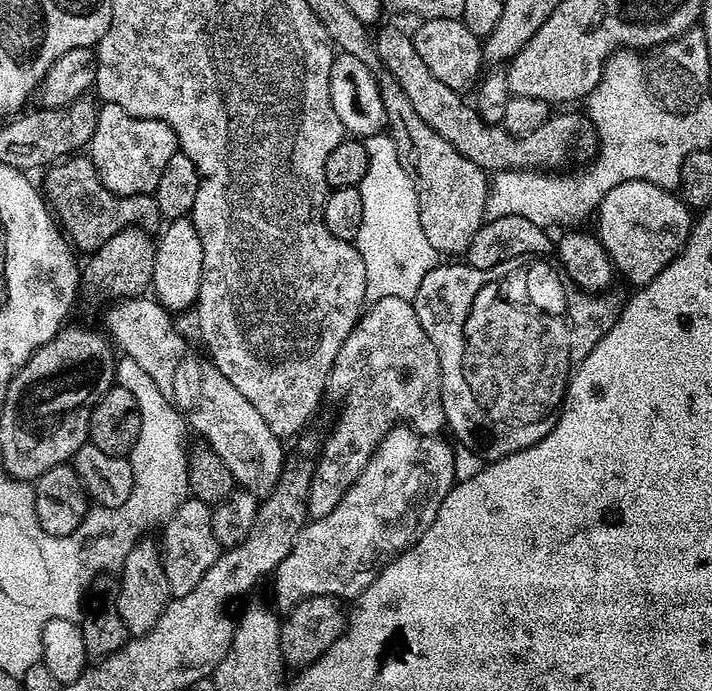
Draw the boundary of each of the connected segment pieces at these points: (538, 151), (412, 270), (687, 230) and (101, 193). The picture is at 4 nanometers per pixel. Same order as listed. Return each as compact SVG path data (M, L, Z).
M386 24L377 27L374 32L376 49L383 67L392 72L398 86L402 86L402 90L406 90L406 98L410 98L410 102L414 102L414 110L417 111L418 118L422 118L422 122L426 122L426 126L430 126L430 130L434 130L434 134L442 134L442 138L446 138L446 142L450 142L450 146L454 146L454 150L458 150L460 154L466 154L466 158L470 158L470 162L474 162L485 172L495 174L515 168L568 170L573 166L587 165L595 157L600 147L600 140L596 137L596 127L593 126L592 120L583 111L557 111L560 113L557 116L556 113L549 115L548 121L542 126L538 126L538 130L533 130L531 134L522 134L521 136L510 134L501 125L487 124L476 113L475 107L469 101L468 104L464 101L465 97L461 93L450 90L450 86L446 86L446 82L434 78L430 66L426 66L426 62L422 62L418 50L414 50L414 42L407 31L404 33L402 29L395 28L392 24Z
M377 134L364 140L366 152L370 154L370 166L366 166L366 178L359 184L364 199L364 233L355 241L356 249L364 254L368 263L366 294L369 301L390 298L412 300L422 286L422 278L438 263L438 254L422 230L418 214L418 194L410 174L402 170L391 136Z
M631 180L614 186L614 190L610 190L606 198L602 198L600 207L594 213L595 220L594 235L608 252L615 271L619 275L621 272L632 286L643 286L649 284L684 249L684 243L692 232L694 216L688 205L675 191L658 186L654 182Z
M76 154L71 158L65 158L51 165L44 174L43 195L51 211L58 214L59 223L70 237L71 243L77 249L80 247L84 254L95 252L123 228L135 226L152 234L161 227L162 217L155 195L119 196L114 194L101 182L100 175L96 173L96 167L92 165L87 155Z

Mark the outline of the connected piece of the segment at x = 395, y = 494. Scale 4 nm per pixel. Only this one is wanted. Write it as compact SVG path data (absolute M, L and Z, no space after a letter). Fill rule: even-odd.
M397 426L391 428L391 430L386 433L382 438L382 442L374 450L370 462L366 462L366 466L362 470L360 477L350 486L350 490L346 490L342 502L338 502L338 506L336 506L334 510L330 510L330 514L326 514L326 518L318 518L317 520L309 519L308 523L304 525L304 528L298 534L298 538L290 550L290 554L286 554L286 558L282 558L282 562L276 567L270 583L272 583L273 596L271 599L274 601L277 609L287 610L311 596L355 598L360 595L362 590L366 590L366 586L370 586L374 582L374 578L380 576L380 571L383 570L395 556L402 555L406 549L412 548L419 542L422 538L422 534L426 534L426 530L430 530L430 526L434 522L434 518L438 514L438 510L442 506L446 494L458 480L455 474L454 454L452 453L453 445L449 443L449 441L447 444L447 442L443 440L444 438L445 437L440 434L417 432L416 429L411 426Z

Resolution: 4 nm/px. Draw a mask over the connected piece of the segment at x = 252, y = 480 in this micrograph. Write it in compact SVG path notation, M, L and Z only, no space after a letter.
M208 370L200 380L200 405L192 416L191 423L205 436L207 447L213 448L226 462L233 481L241 489L252 492L257 498L271 494L284 469L286 451L281 437L266 426L266 418L250 406L250 402L234 387L234 382L221 372Z

